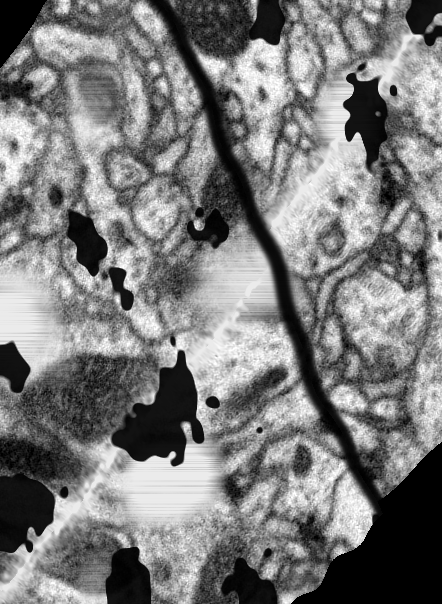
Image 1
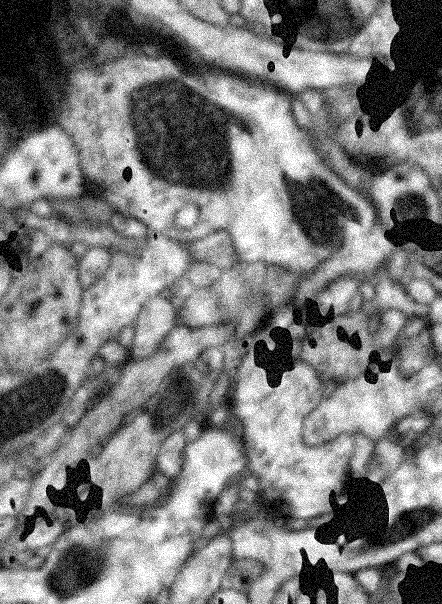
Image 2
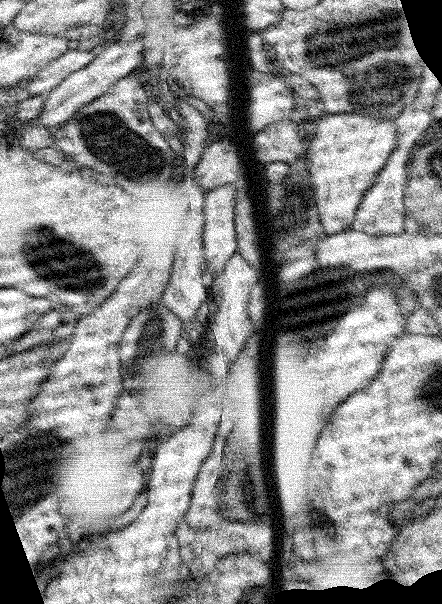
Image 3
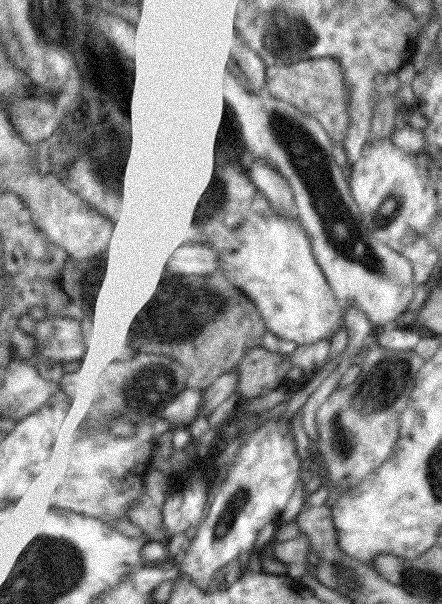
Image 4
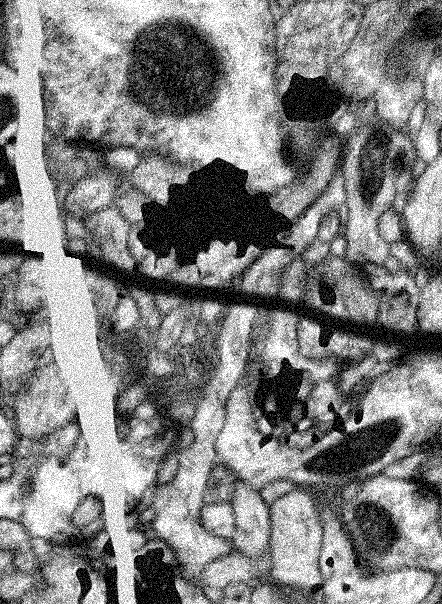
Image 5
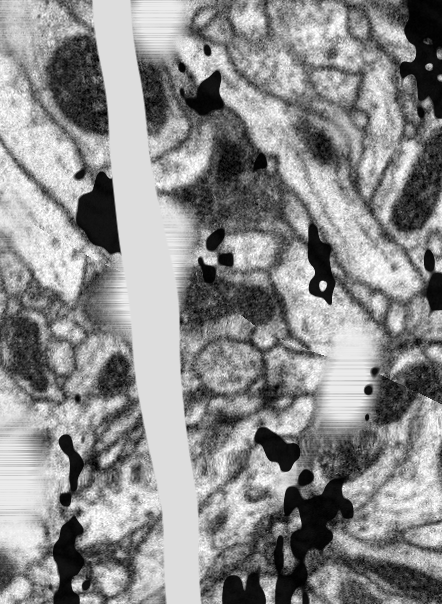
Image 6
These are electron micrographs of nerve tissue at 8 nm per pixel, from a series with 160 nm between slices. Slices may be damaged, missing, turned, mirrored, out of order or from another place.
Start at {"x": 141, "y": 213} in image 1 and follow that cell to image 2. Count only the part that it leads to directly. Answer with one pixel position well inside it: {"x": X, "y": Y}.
{"x": 156, "y": 319}

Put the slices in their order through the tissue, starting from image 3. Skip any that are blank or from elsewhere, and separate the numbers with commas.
3, 6, 4, 1, 2, 5

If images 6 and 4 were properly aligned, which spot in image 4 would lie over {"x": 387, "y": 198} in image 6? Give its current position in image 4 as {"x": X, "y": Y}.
{"x": 366, "y": 195}

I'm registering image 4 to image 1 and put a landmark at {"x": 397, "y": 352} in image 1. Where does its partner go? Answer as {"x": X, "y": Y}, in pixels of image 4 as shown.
{"x": 384, "y": 394}

